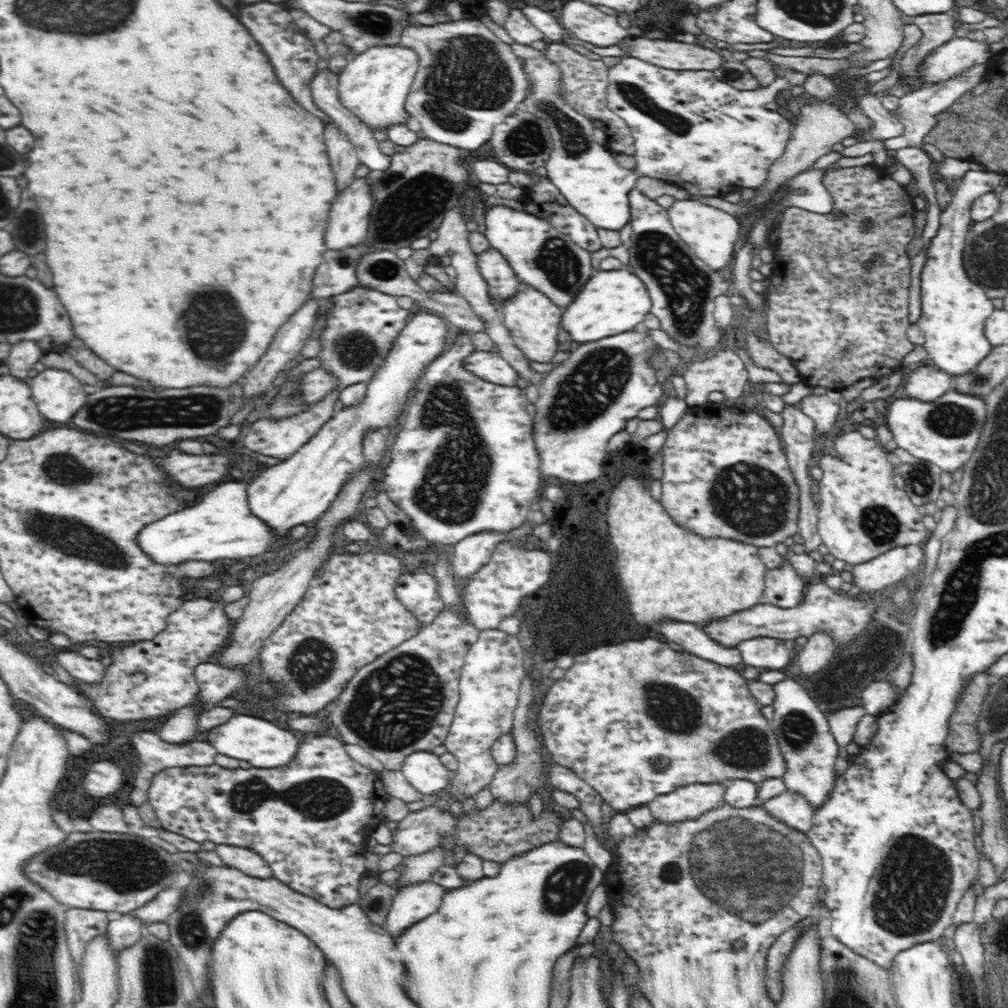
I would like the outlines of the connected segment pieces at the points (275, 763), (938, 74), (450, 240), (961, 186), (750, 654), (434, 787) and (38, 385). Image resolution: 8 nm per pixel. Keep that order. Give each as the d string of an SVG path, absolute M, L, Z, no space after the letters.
M246 714L232 716L228 722L208 730L207 742L218 753L249 762L256 769L279 769L293 764L302 744L298 733L293 730L282 729L266 719Z
M954 36L928 54L926 68L922 70L922 78L926 79L923 84L939 83L961 70L988 63L992 55L990 43L986 40L978 42Z
M454 206L443 218L443 221L437 228L438 237L429 244L428 248L435 253L446 252L450 256L451 265L457 272L457 278L454 280L456 290L466 298L472 310L476 311L476 315L485 322L485 332L496 344L499 356L502 356L508 361L509 365L518 371L520 377L538 387L542 383L545 374L532 369L529 359L525 358L525 355L521 353L520 349L517 349L508 330L505 329L500 309L493 304L492 300L489 300L485 280L477 270L477 254L469 247L470 243L467 239L469 231L466 229L465 220L462 218L460 207Z
M968 171L959 179L948 182L952 202L941 212L939 229L928 244L928 258L921 272L921 315L918 326L924 336L927 359L932 360L942 373L967 376L992 353L991 342L986 339L986 320L995 311L994 305L980 285L972 282L963 264L963 250L971 219L972 202L992 192L1003 179L1003 173Z
M749 638L736 647L746 666L765 668L768 671L780 671L788 667L791 644L779 638Z
M415 752L406 757L401 771L420 794L438 794L448 786L448 770L432 752Z
M46 367L25 382L41 416L50 422L70 422L87 399L84 385L63 369Z

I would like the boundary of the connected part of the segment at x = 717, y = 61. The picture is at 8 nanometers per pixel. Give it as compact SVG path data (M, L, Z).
M624 38L617 45L626 52L626 56L643 59L653 65L670 70L712 71L722 68L729 58L727 54L722 53L719 49L714 51L701 45L674 42L671 38L664 40L656 38Z

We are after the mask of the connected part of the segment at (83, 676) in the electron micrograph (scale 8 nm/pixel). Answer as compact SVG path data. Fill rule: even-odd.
M61 649L55 654L57 663L75 679L86 684L100 684L104 680L104 668L100 658L88 659L78 652Z

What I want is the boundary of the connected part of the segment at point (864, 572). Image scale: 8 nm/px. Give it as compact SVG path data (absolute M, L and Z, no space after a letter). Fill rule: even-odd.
M909 544L895 546L868 562L853 566L853 586L855 591L874 592L896 584L921 570L925 555L923 545Z

